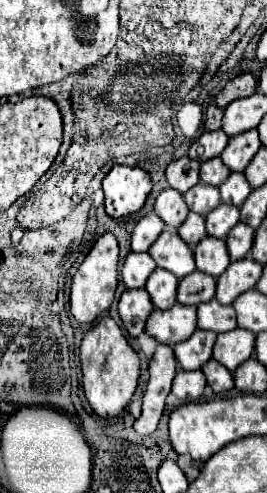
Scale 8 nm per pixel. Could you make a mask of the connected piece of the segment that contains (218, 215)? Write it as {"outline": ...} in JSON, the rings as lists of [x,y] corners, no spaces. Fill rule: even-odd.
{"outline":[[[221,203],[205,219],[207,219],[207,235],[225,239],[227,233],[229,233],[229,229],[239,223],[239,209],[235,205]]]}

